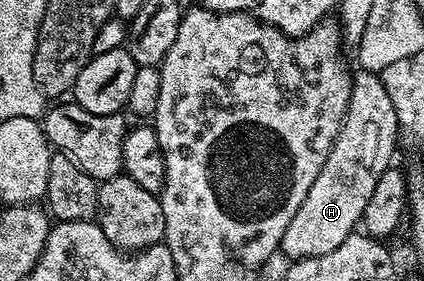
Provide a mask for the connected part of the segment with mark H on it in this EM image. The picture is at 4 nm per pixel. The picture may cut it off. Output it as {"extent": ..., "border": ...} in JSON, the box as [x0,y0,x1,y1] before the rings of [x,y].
{"extent":[279,71,398,261],"border":[[[357,71],[342,130],[322,170],[318,170],[318,178],[314,178],[310,194],[306,194],[302,206],[298,206],[298,214],[290,218],[290,226],[286,226],[286,234],[282,234],[280,239],[279,251],[285,252],[289,261],[330,254],[330,250],[342,246],[342,242],[357,231],[378,180],[393,163],[398,137],[398,116],[381,77],[374,72]]]}

